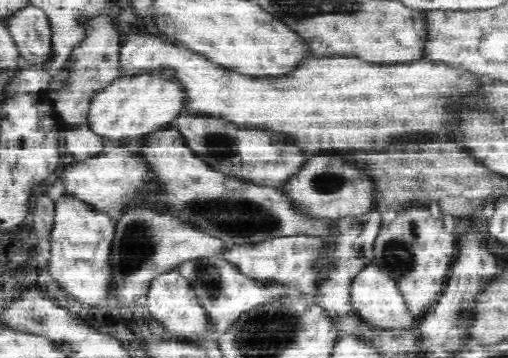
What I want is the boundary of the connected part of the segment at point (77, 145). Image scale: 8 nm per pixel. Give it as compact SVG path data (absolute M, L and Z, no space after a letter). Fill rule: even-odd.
M89 124L79 125L74 128L66 128L63 133L63 144L68 152L88 158L104 153L104 136L94 133Z

